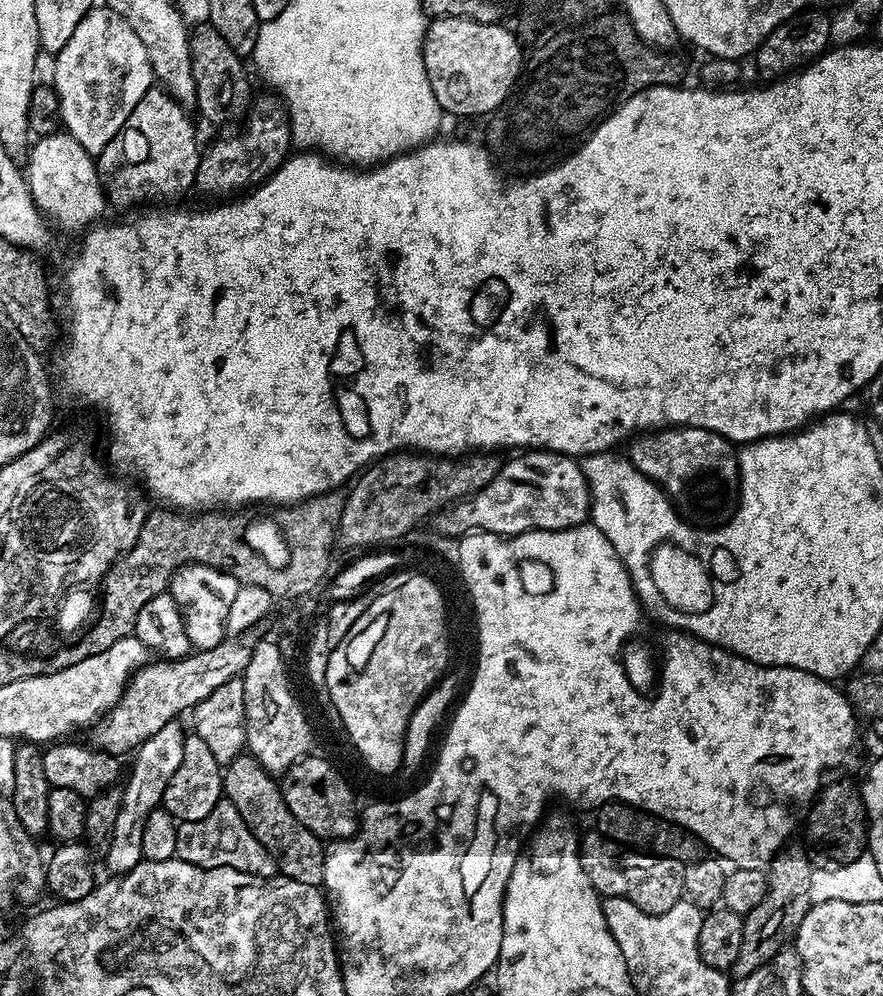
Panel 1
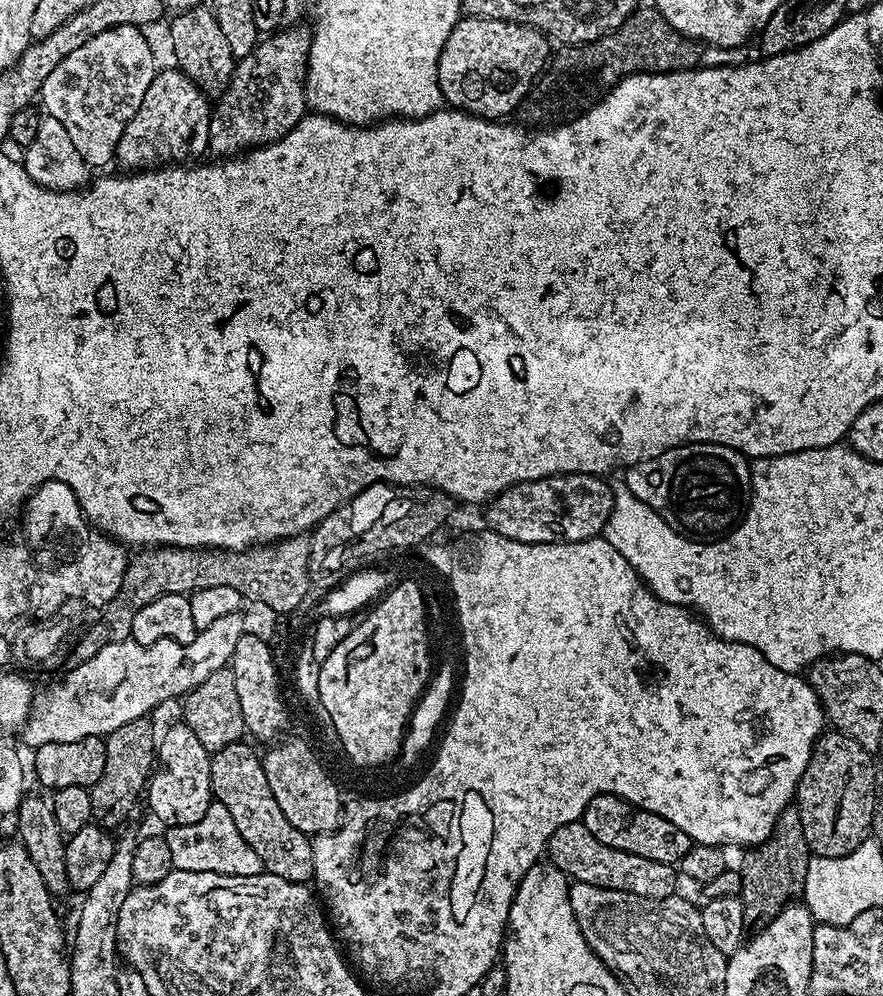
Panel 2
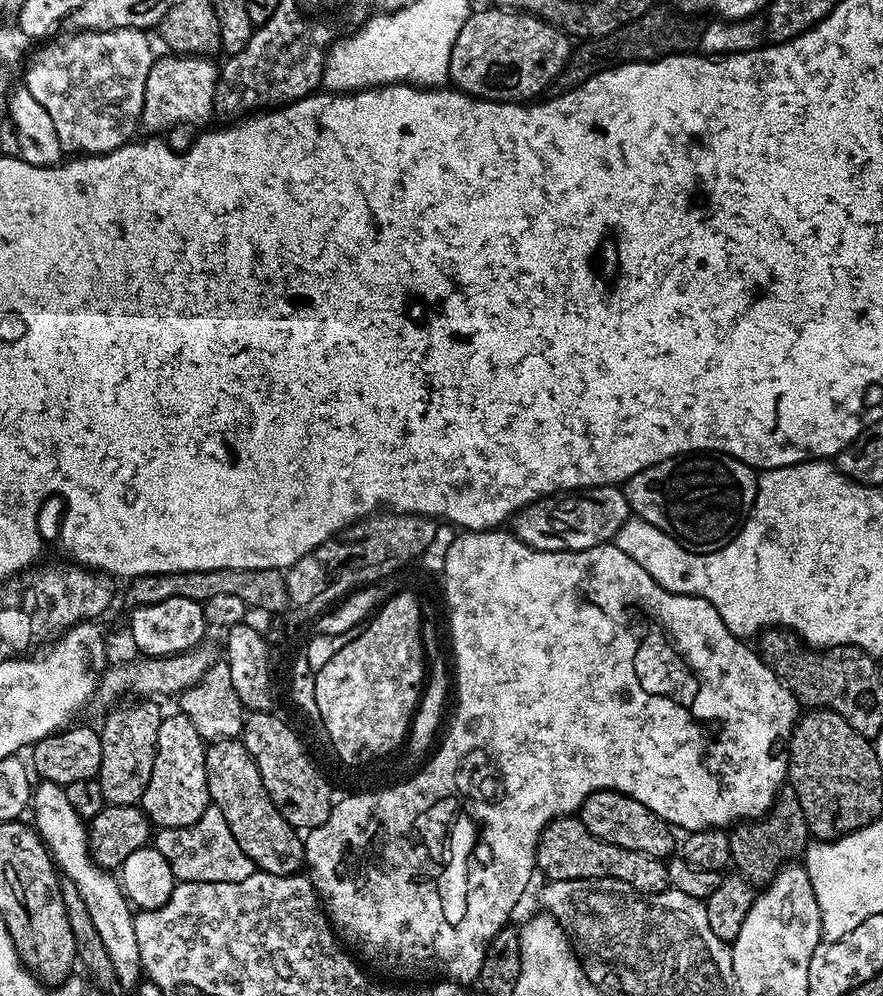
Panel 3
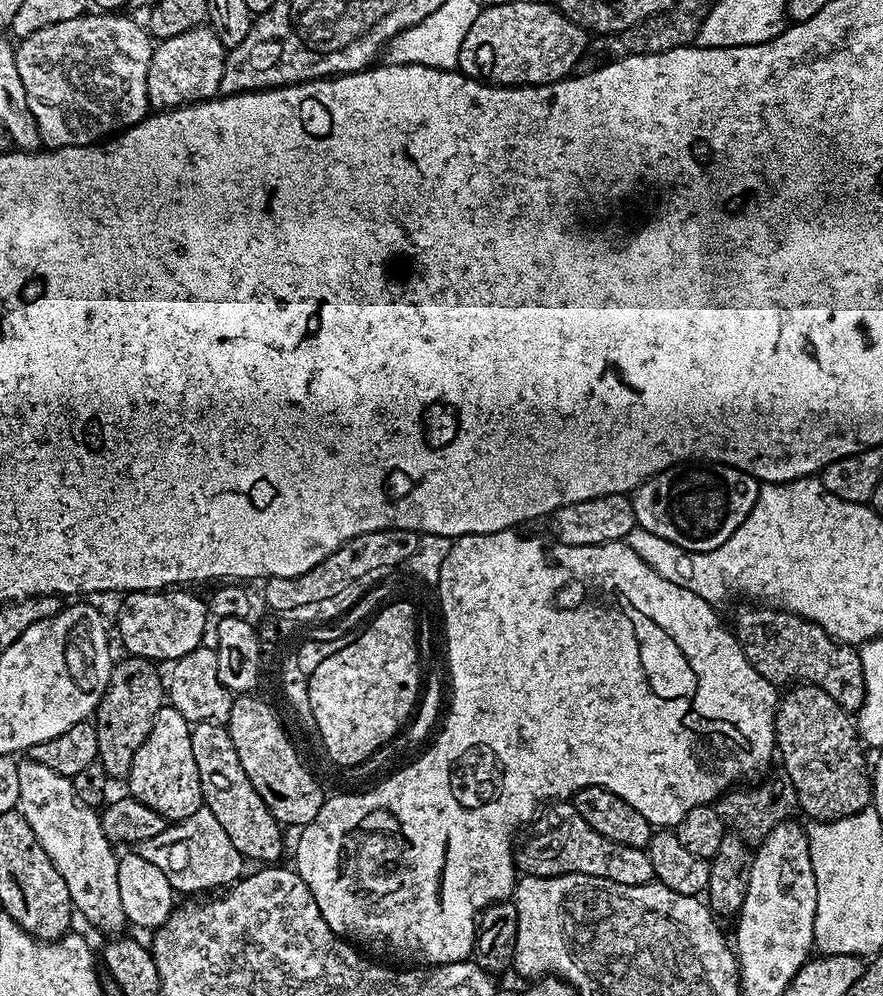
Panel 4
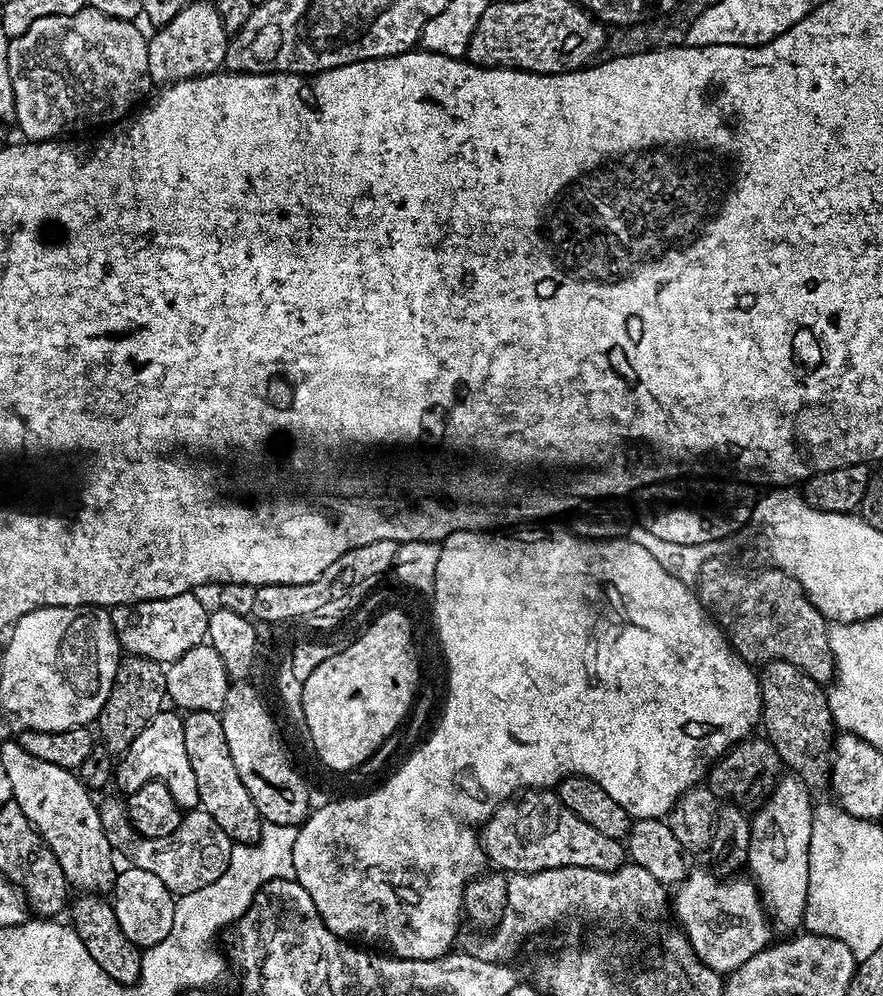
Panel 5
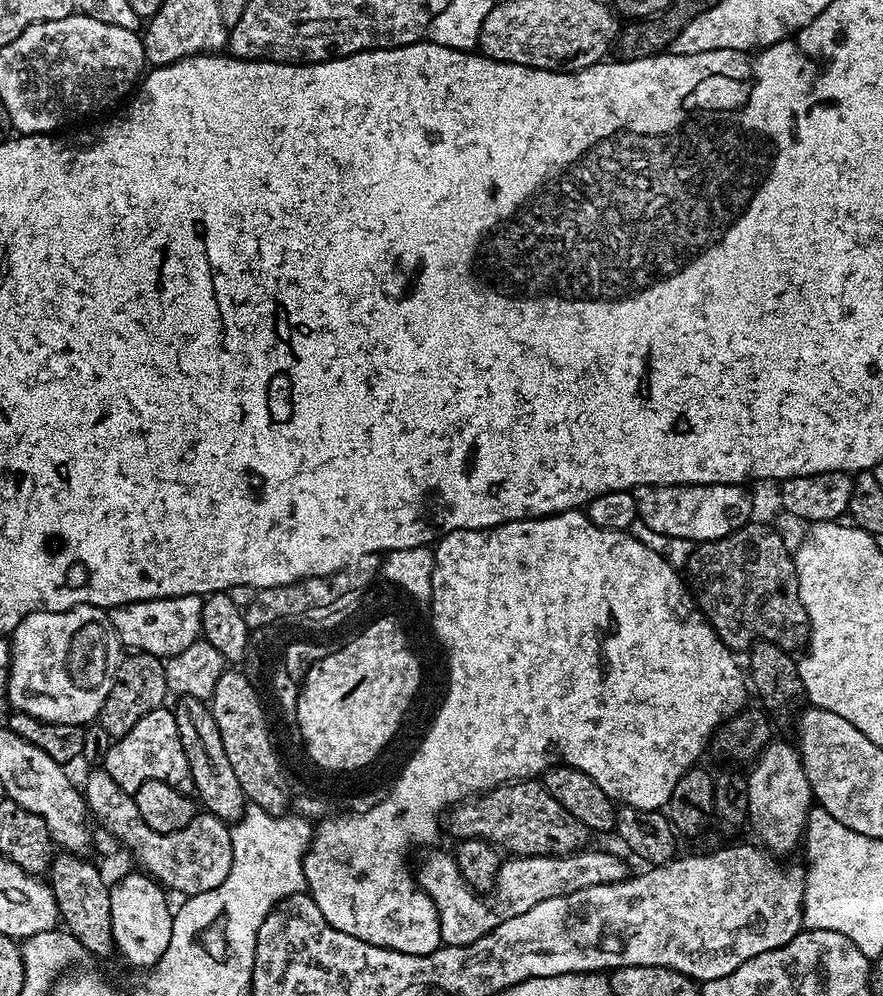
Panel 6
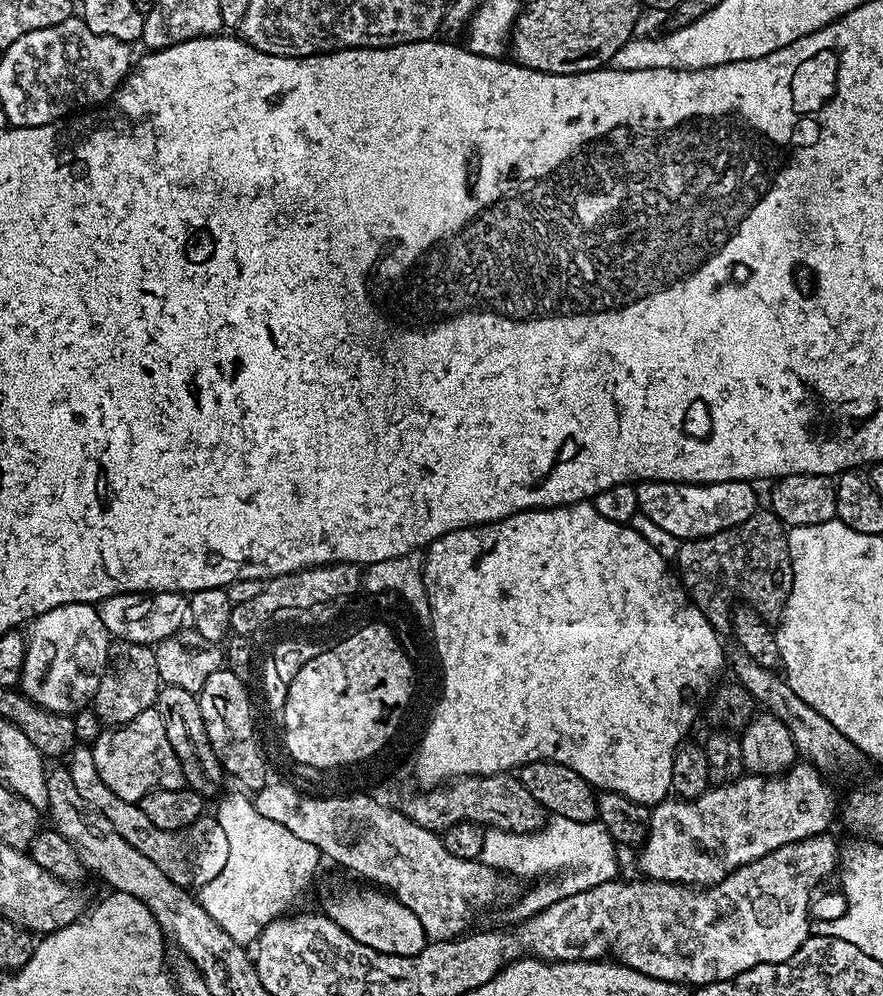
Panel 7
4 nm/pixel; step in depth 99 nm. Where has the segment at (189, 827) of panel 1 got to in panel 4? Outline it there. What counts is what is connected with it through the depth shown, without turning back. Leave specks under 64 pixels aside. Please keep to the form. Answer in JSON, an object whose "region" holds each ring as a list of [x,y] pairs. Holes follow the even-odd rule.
{"region":[[[201,807],[190,818],[182,821],[182,828],[185,832],[180,832],[176,836],[178,843],[184,847],[184,857],[176,864],[176,876],[174,875],[174,884],[177,889],[184,888],[189,884],[192,888],[220,888],[231,886],[245,875],[246,861],[243,854],[238,850],[234,850],[234,842],[230,842],[230,838],[226,838],[226,830],[222,830],[222,822],[218,822],[218,818],[214,818],[214,814],[209,808]]]}

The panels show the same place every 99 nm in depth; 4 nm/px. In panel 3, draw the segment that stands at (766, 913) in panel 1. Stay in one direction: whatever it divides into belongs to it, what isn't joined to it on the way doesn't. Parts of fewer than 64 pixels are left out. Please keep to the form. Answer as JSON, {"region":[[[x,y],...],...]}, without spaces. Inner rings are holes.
{"region":[[[785,784],[775,802],[760,819],[741,821],[729,831],[731,865],[756,888],[763,887],[776,876],[782,863],[799,857],[810,842],[810,833],[802,804],[792,785]]]}

